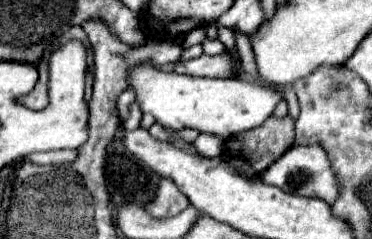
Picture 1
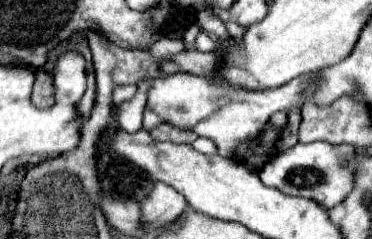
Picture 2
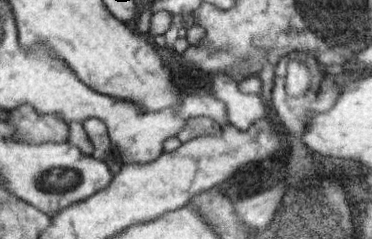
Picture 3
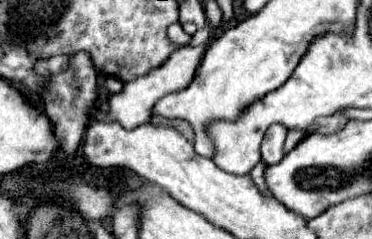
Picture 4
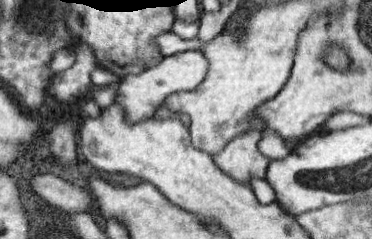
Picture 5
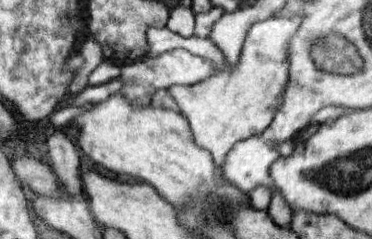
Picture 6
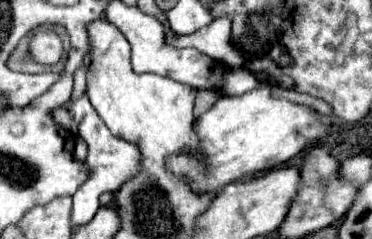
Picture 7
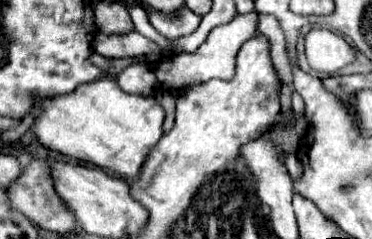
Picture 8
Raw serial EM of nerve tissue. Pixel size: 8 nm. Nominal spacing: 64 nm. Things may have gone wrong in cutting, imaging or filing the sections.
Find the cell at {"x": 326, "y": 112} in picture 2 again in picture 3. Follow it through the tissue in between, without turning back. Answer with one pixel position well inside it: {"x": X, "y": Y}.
{"x": 30, "y": 128}

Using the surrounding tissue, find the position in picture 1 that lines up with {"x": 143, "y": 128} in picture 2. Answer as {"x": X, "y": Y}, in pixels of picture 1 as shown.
{"x": 143, "y": 128}

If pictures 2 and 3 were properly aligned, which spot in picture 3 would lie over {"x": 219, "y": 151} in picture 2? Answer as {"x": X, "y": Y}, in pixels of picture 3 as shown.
{"x": 151, "y": 150}

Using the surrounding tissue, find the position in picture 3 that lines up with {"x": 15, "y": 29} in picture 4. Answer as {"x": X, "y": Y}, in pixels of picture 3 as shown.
{"x": 352, "y": 26}

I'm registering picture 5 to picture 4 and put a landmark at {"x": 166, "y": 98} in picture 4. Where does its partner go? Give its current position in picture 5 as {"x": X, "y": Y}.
{"x": 170, "y": 98}

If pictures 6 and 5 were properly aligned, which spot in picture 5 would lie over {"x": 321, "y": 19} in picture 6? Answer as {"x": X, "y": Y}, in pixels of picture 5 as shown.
{"x": 316, "y": 17}

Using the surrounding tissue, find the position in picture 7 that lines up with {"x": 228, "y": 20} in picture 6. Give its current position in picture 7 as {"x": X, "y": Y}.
{"x": 136, "y": 16}

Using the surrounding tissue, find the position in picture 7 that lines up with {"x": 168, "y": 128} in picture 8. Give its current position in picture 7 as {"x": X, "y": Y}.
{"x": 199, "y": 130}

